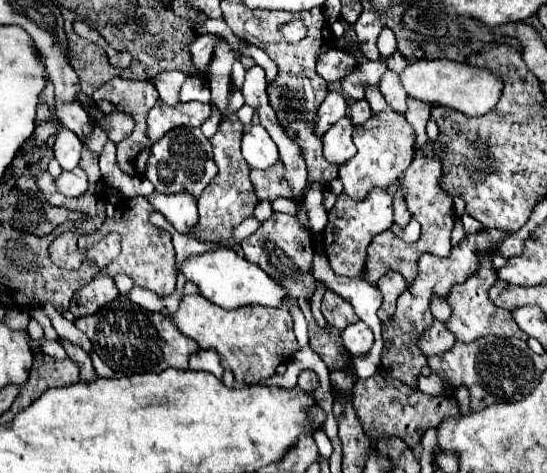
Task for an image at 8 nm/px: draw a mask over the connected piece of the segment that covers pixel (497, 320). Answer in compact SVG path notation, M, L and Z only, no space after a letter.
M485 256L481 258L481 268L469 276L463 284L457 284L453 286L453 292L449 292L447 296L447 302L453 310L451 318L445 322L447 328L457 336L457 340L461 342L473 342L477 338L483 338L483 336L505 336L505 338L521 338L521 340L529 340L529 336L515 324L515 320L511 318L511 312L509 310L501 310L497 306L493 306L487 298L487 288L493 286L493 282L497 280L497 272L495 268L491 266L491 260Z

